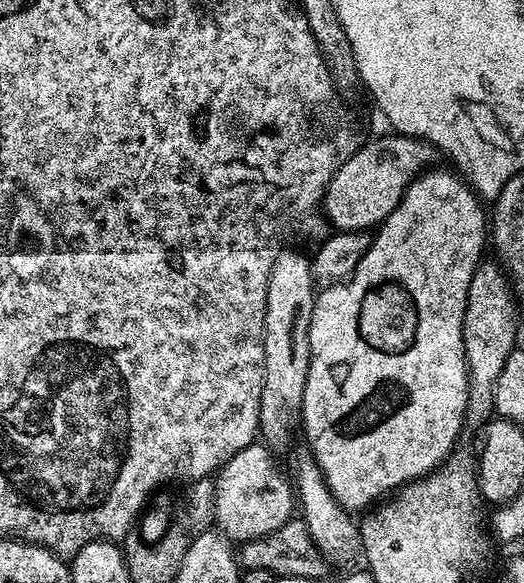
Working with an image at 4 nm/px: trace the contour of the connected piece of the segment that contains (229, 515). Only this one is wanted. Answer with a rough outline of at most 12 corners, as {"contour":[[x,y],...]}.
{"contour":[[263,442],[218,469],[215,524],[268,536],[297,499]]}

